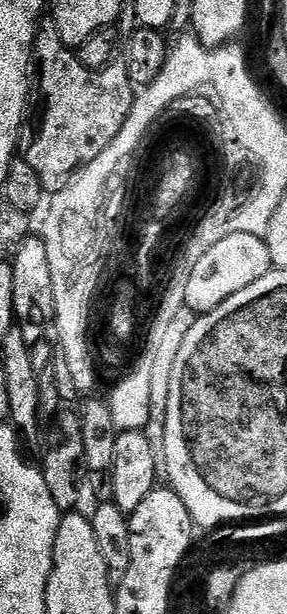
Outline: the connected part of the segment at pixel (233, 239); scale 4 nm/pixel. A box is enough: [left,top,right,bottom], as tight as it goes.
[185,232,270,314]

